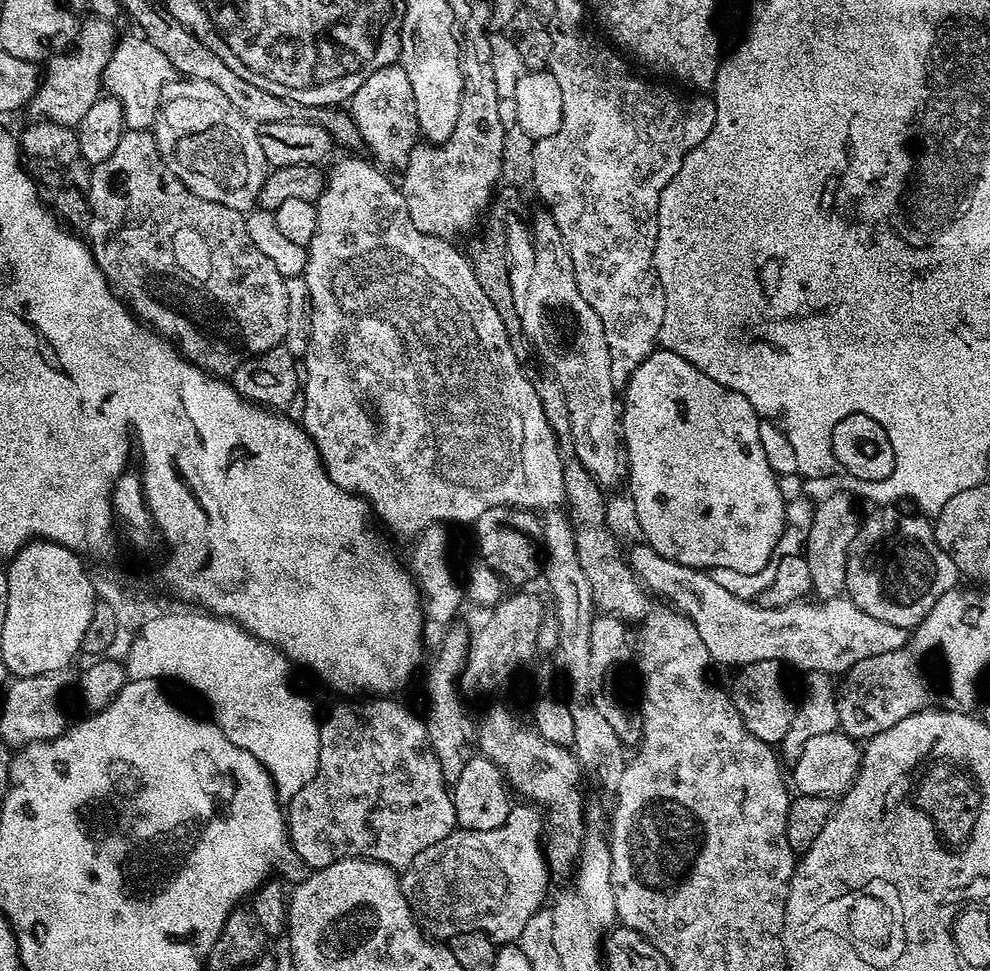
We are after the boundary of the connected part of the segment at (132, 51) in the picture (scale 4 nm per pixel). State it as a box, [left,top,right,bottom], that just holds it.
[103,35,170,130]

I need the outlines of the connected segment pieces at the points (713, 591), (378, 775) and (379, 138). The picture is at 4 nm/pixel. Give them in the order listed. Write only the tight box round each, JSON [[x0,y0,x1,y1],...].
[[626,542,909,674],[286,698,458,870],[350,66,422,170]]

